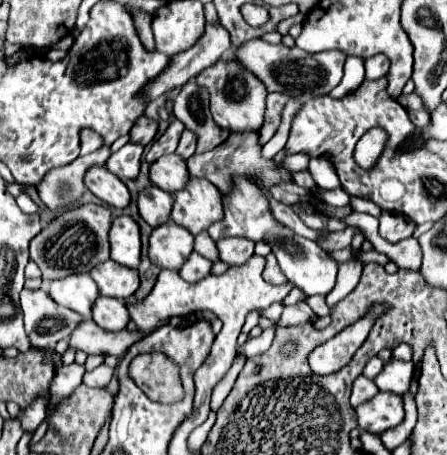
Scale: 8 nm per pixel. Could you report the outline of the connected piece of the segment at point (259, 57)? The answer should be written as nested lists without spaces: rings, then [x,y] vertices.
[[[261,39],[247,41],[247,45],[239,47],[235,55],[251,73],[255,73],[267,89],[287,93],[289,97],[323,97],[329,95],[331,89],[335,89],[341,83],[343,77],[343,65],[347,55],[339,51],[327,51],[327,53],[305,53],[297,47],[285,47],[285,45],[269,45]]]

